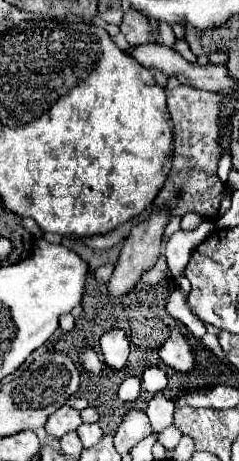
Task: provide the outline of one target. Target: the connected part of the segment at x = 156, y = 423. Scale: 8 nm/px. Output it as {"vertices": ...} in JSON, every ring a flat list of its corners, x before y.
{"vertices":[[161,392,155,394,149,402,147,402,147,416,151,420,151,426,155,432,163,432,167,426,173,424,173,400,165,398]]}

